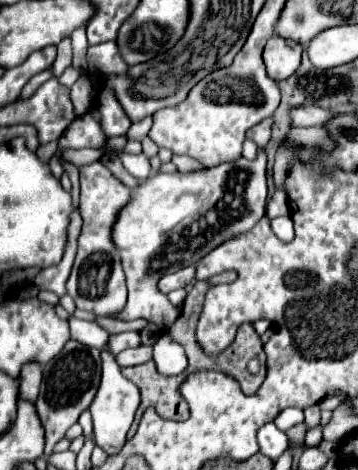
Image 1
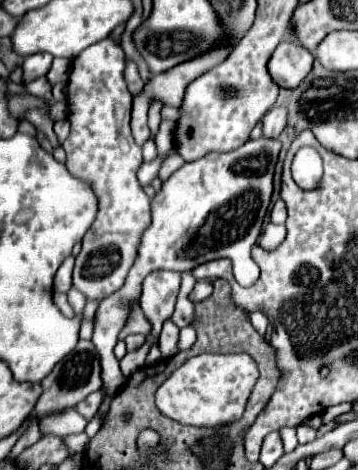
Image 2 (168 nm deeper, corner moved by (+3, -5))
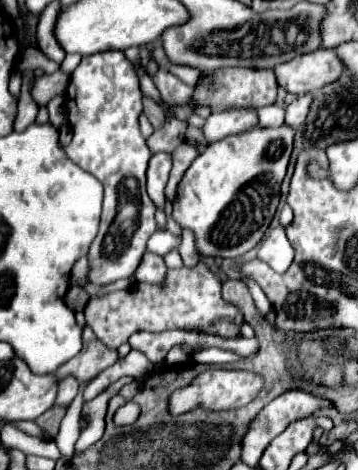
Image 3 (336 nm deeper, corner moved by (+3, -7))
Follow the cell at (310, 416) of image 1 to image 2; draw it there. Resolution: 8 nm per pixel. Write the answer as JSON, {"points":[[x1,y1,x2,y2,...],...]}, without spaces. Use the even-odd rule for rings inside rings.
{"points":[[301,423,297,427,297,439,299,439,299,443,311,443,315,437,317,437,317,431,313,427,309,427,305,423]]}

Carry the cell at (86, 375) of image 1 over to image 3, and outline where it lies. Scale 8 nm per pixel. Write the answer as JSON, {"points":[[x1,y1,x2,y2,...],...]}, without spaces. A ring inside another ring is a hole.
{"points":[[85,327,83,329,83,349,73,359,69,359,63,367,59,367,59,371,55,375,59,379,63,379,67,375,75,375,79,379,79,383,91,381,105,367,113,365,117,359,119,359,119,353,115,349,109,349,107,345,103,345,95,337,91,327]]}

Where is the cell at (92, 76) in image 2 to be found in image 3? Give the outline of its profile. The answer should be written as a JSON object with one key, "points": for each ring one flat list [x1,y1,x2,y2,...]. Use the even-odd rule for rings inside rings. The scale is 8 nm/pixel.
{"points":[[121,51,87,55,73,71,67,87,73,141,65,147,65,153,73,163,95,175,105,187,101,227,89,251,89,281,99,285,131,277,145,253,147,239,157,231,155,205,145,189,145,171,151,151,139,131,139,113,143,109,141,99,143,95,137,75,133,75,133,67],[121,197,129,197,129,203,121,203],[121,205,129,205,129,219,125,221,121,217]]}

